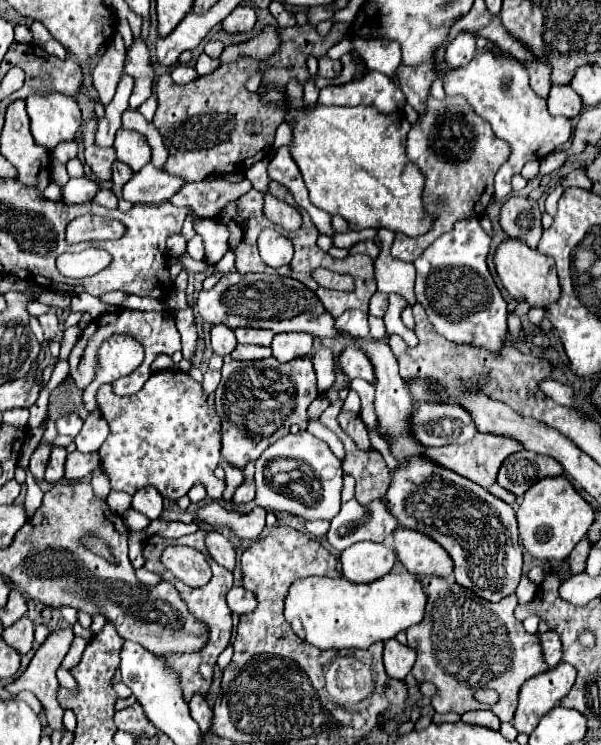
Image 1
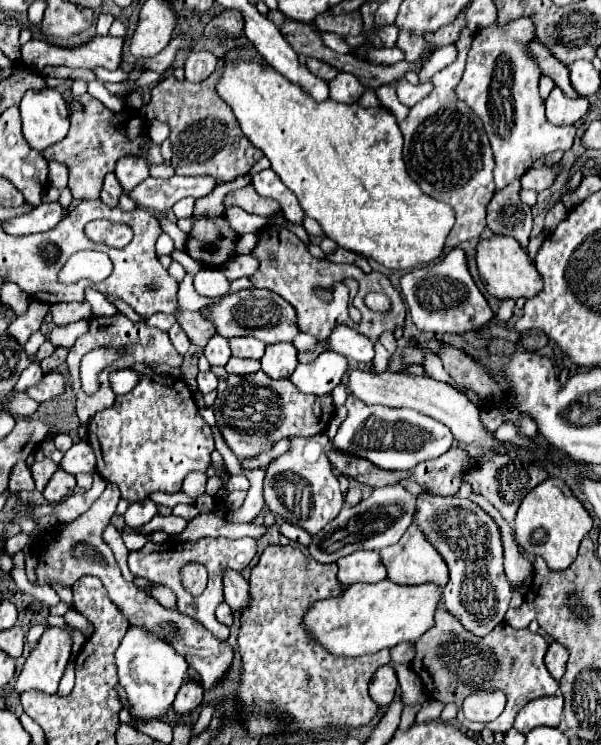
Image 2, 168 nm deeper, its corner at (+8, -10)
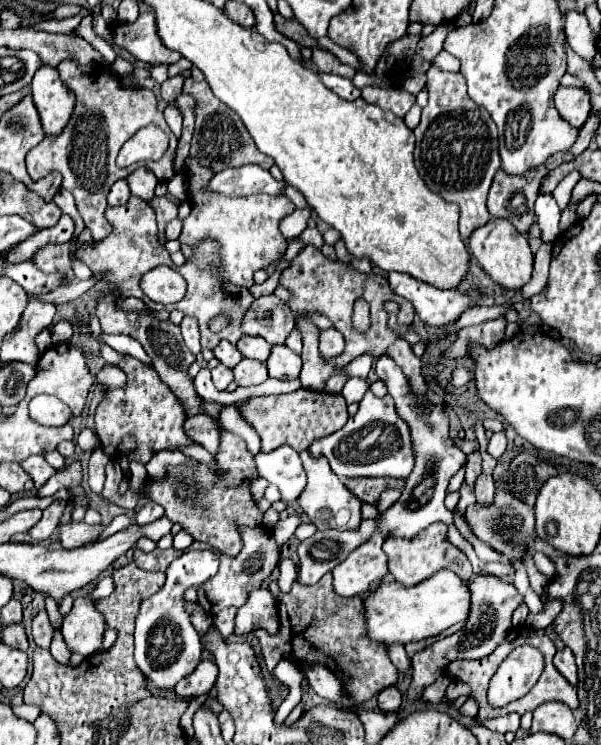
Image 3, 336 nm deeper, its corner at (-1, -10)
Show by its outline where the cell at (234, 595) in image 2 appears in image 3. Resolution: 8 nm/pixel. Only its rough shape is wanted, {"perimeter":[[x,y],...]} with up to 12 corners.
{"perimeter":[[253,590],[235,616],[235,636],[277,632],[277,602]]}

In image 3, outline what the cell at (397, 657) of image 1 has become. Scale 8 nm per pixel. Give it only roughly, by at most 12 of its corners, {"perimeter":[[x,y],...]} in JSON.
{"perimeter":[[385,688],[377,706],[383,712],[395,712],[401,706],[397,688]]}

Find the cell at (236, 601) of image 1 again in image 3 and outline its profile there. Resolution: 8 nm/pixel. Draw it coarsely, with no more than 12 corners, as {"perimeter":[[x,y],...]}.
{"perimeter":[[225,608],[213,618],[221,636],[229,638],[235,630],[237,608]]}

